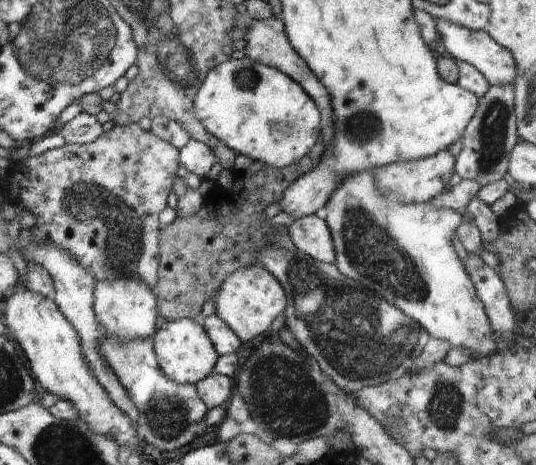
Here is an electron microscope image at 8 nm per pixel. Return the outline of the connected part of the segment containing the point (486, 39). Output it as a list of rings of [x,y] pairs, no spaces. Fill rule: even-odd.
[[[437,17],[436,30],[438,30],[438,38],[444,44],[446,52],[454,58],[460,58],[460,60],[472,64],[488,80],[490,85],[514,84],[514,80],[518,76],[518,70],[516,70],[516,60],[514,60],[512,52],[500,46],[485,31],[468,30]]]

